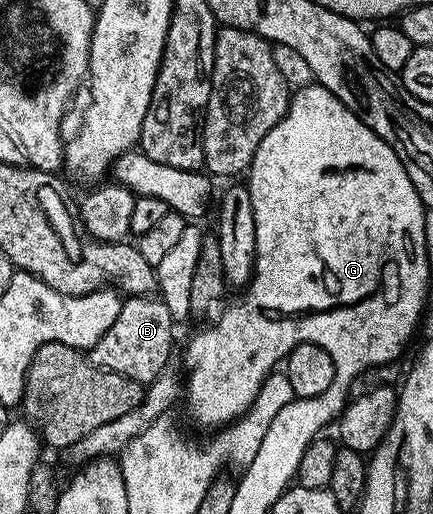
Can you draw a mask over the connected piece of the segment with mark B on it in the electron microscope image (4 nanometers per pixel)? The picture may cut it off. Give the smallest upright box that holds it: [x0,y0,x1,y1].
[87,296,175,384]

